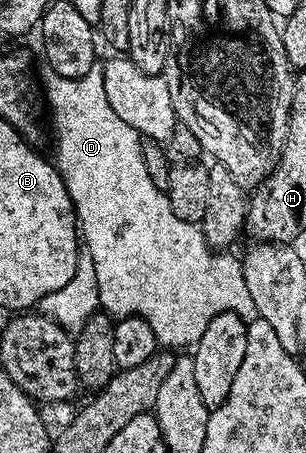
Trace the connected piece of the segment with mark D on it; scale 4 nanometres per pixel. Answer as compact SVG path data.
M94 65L78 79L52 73L43 79L47 111L53 114L57 134L55 166L77 212L84 246L95 261L95 281L99 285L100 310L114 317L137 316L154 330L158 344L165 349L192 348L203 337L203 329L221 313L235 313L246 325L257 320L255 301L247 290L241 259L233 253L214 253L207 245L200 226L180 220L172 212L168 194L160 191L143 165L142 136L137 134L107 101L101 67Z

